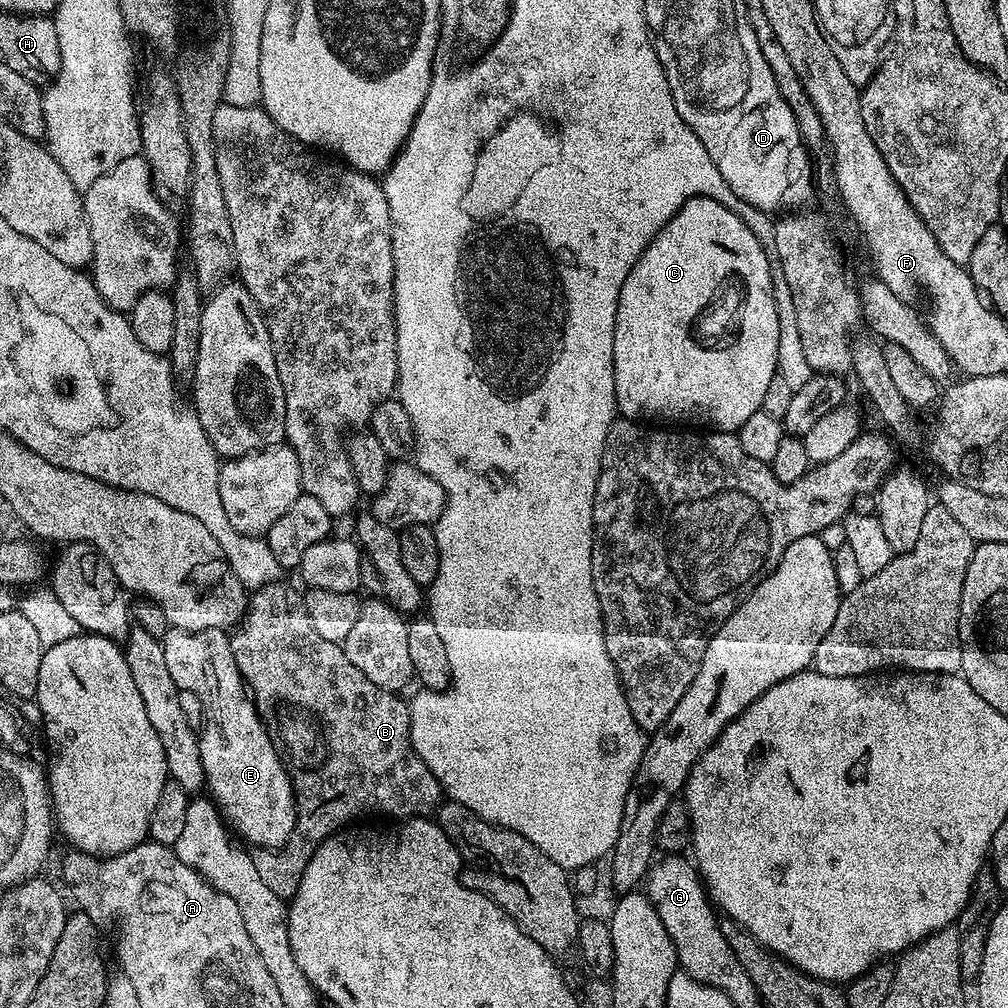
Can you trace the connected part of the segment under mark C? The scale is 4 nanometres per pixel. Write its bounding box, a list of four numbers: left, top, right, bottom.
[614,196,782,433]

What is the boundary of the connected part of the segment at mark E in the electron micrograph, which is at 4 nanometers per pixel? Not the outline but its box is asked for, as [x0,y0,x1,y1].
[162,627,296,850]

